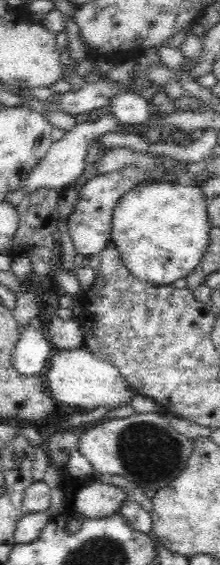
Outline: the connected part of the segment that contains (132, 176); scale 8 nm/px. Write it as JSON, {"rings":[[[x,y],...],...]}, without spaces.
{"rings":[[[134,168],[114,170],[110,173],[90,177],[81,185],[78,197],[73,204],[73,214],[68,218],[70,236],[75,247],[75,252],[91,258],[96,253],[102,252],[108,241],[111,240],[111,224],[114,207],[120,199],[132,188],[138,186],[142,180],[148,180],[144,172],[138,172]]]}

